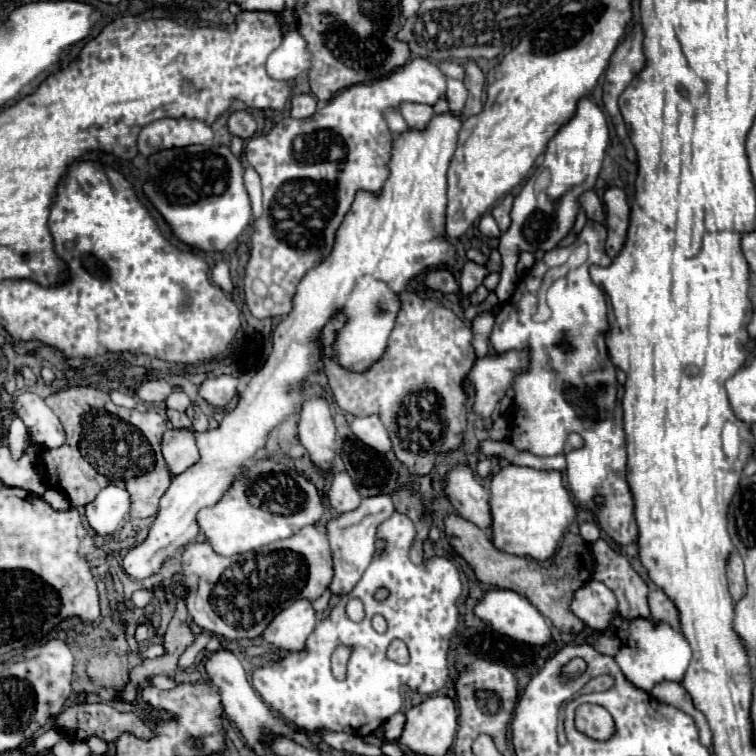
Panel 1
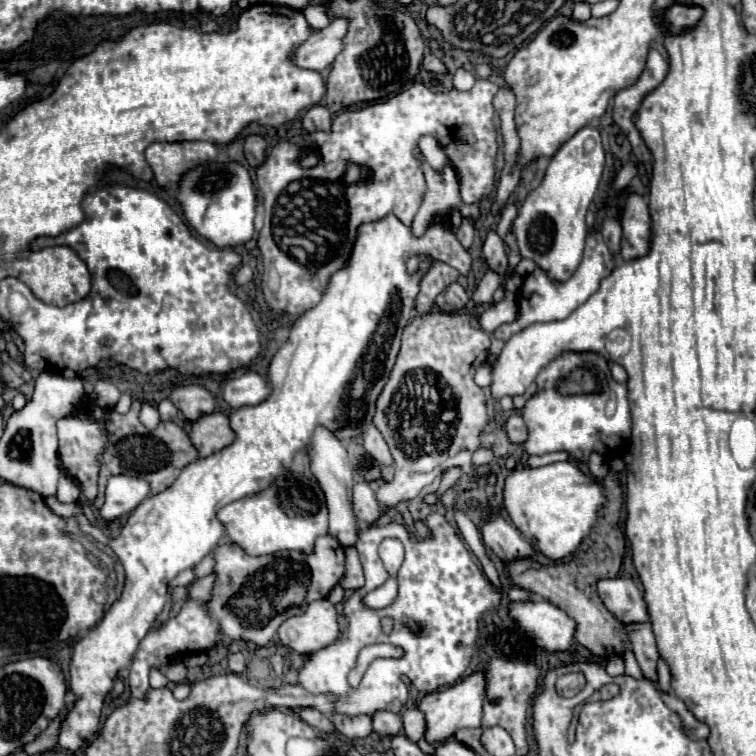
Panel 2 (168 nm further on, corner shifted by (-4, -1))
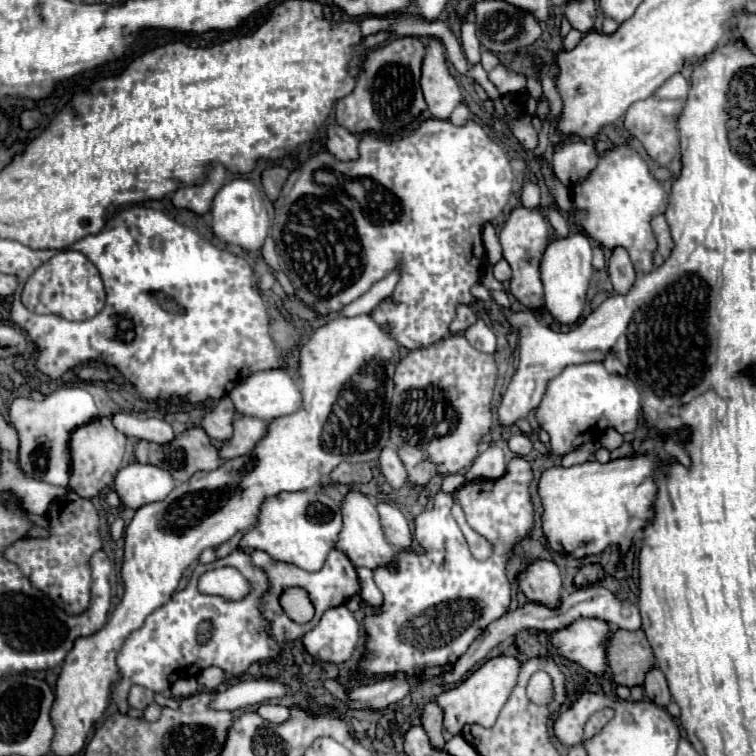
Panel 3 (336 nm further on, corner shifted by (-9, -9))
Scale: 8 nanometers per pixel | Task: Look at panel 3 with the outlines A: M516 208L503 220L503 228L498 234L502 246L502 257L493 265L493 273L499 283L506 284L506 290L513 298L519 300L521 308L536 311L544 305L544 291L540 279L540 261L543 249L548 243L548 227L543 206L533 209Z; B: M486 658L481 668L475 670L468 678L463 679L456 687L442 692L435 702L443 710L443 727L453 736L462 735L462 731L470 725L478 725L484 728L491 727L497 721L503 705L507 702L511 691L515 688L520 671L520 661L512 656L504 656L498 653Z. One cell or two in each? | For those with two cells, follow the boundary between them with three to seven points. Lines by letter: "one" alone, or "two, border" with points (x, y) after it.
A: two, border (502, 256), (511, 271), (506, 285)
B: one

